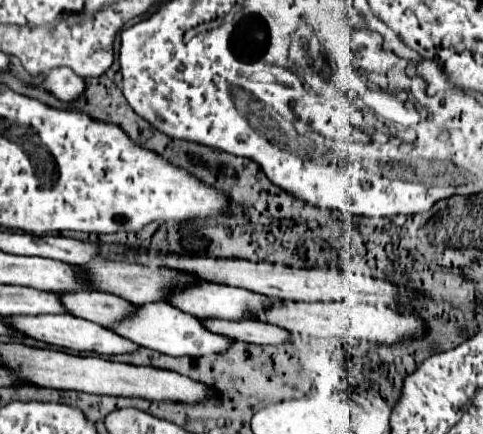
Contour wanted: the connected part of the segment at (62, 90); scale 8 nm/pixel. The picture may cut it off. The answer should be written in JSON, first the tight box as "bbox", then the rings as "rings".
{"bbox":[41,68,85,102],"rings":[[[57,68],[57,70],[51,70],[43,78],[41,86],[45,90],[53,92],[59,100],[73,102],[73,100],[77,100],[83,94],[85,82],[83,82],[83,78],[77,78],[69,68]]]}

